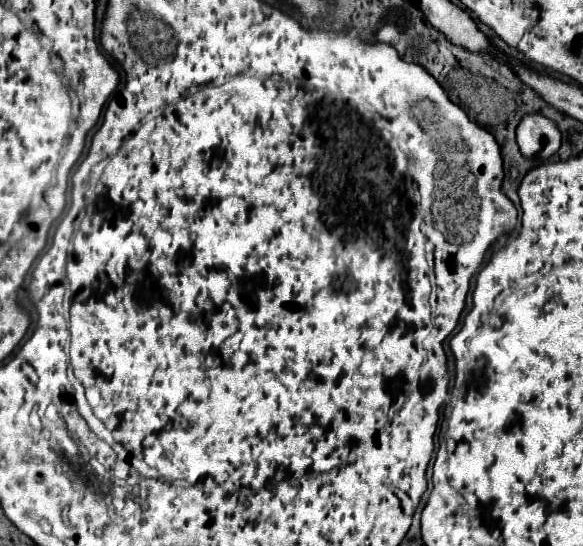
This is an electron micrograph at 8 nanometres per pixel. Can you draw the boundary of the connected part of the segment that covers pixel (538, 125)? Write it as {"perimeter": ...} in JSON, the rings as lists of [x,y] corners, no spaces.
{"perimeter":[[[540,113],[524,115],[516,129],[516,137],[520,151],[526,157],[550,159],[560,147],[560,129],[552,119]]]}

